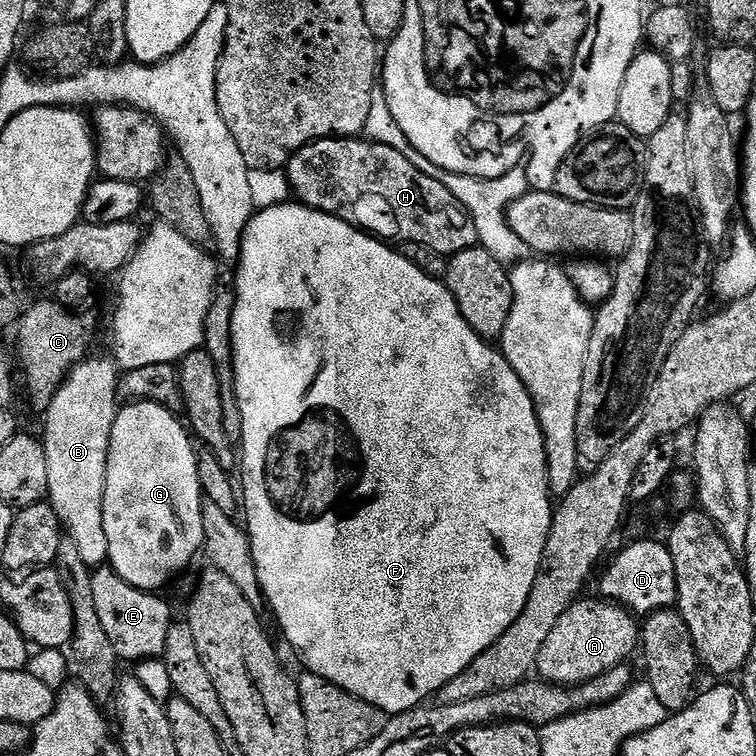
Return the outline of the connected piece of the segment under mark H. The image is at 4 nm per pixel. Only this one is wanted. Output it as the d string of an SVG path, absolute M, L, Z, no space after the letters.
M367 138L313 140L288 159L286 171L288 185L291 186L295 199L304 207L344 220L381 241L418 242L449 258L467 248L477 247L478 230L462 202L454 198L454 194L450 194L450 190L446 190L442 182L434 182L434 178L422 174L422 170L410 166L410 162L406 162L406 158L402 158L402 154L398 154L398 150L390 146L382 146Z

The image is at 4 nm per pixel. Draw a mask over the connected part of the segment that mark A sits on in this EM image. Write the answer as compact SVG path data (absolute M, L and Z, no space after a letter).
M603 598L596 600L577 599L558 618L558 626L546 637L542 654L538 658L535 671L539 679L549 684L575 686L585 684L594 678L604 676L611 668L625 663L632 651L637 651L641 643L641 625L637 617L627 608Z

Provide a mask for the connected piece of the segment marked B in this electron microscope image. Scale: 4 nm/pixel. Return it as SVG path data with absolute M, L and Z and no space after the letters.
M85 358L68 373L64 385L54 394L52 403L46 409L48 417L44 420L44 436L42 443L46 450L46 466L48 467L48 494L58 519L66 529L67 539L78 546L78 554L82 562L90 569L97 569L108 564L108 543L106 542L106 526L104 525L104 491L106 490L106 474L108 473L108 451L112 427L118 411L118 369L111 359L92 360Z

